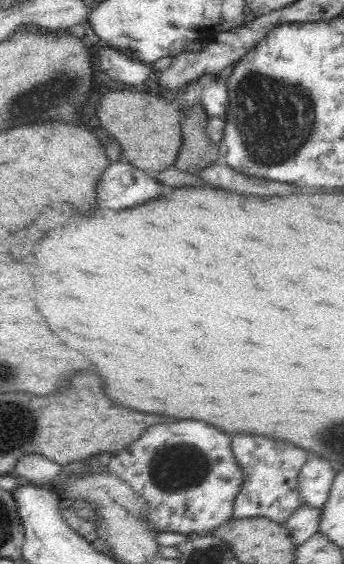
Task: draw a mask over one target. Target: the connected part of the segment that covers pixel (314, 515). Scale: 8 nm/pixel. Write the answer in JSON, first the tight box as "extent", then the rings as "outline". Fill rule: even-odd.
{"extent":[284,505,322,548],"outline":[[[302,505],[288,517],[284,525],[294,548],[306,542],[318,530],[320,514],[322,511],[319,508]]]}

